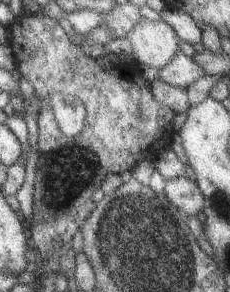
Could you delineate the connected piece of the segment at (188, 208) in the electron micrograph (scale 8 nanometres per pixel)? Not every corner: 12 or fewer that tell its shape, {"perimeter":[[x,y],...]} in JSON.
{"perimeter":[[190,178],[165,180],[163,194],[185,217],[203,210],[203,193]]}

